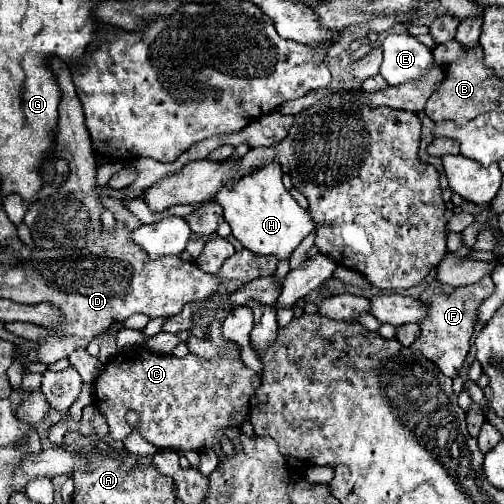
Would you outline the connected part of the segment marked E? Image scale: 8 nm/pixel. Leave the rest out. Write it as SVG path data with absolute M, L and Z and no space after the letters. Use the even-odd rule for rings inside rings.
M390 34L382 42L384 62L380 74L390 86L422 78L434 64L432 48L424 46L410 34Z

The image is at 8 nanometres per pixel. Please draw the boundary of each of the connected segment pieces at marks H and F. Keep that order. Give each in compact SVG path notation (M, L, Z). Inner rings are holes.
M268 164L244 180L234 182L232 188L222 188L216 202L224 208L224 220L232 228L232 236L250 252L260 256L276 256L286 260L298 248L298 244L316 228L310 212L300 208L298 202L282 184L282 168L278 164Z
M484 276L480 282L456 288L452 294L432 296L428 302L430 316L420 324L422 332L418 340L412 344L412 350L426 356L430 362L434 362L442 374L456 378L458 372L464 366L468 348L470 348L470 336L474 332L474 324L478 320L478 306L482 300L486 300L494 292L494 282L490 276Z

